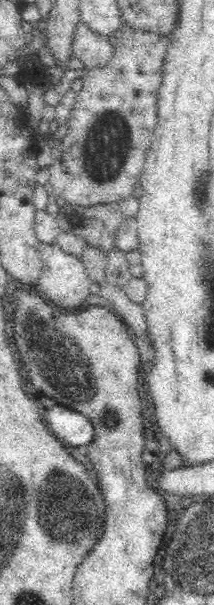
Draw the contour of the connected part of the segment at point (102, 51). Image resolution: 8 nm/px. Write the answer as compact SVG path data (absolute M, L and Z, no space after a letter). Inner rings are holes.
M78 18L73 27L72 51L86 67L100 66L110 58L110 47L106 35L98 34L84 20Z

